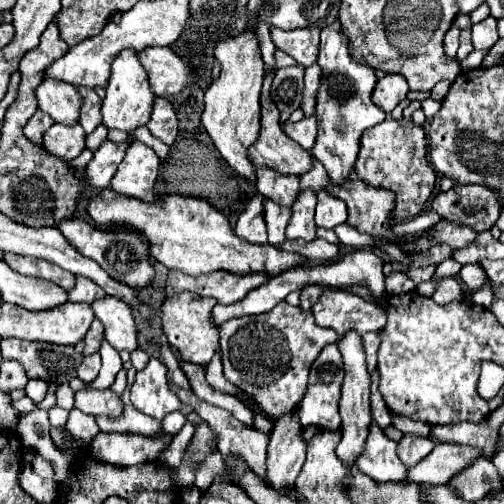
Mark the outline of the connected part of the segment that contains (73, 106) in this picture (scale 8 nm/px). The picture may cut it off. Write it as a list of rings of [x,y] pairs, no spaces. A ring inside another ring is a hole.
[[[46,77],[36,87],[36,99],[38,99],[38,109],[48,113],[56,123],[64,125],[78,123],[82,97],[70,83]]]

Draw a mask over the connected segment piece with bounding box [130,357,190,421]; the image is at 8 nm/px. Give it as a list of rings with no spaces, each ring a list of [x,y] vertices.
[[[150,357],[146,369],[136,373],[136,381],[130,389],[130,399],[132,399],[132,405],[140,409],[140,413],[150,415],[158,421],[172,411],[180,411],[184,415],[190,413],[188,405],[184,405],[168,389],[166,367],[156,357]]]

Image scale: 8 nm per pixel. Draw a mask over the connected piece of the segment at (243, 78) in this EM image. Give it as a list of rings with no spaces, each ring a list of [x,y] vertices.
[[[248,25],[246,31],[242,31],[236,37],[226,37],[224,41],[220,41],[214,49],[214,57],[220,61],[222,71],[220,77],[208,87],[206,95],[204,95],[204,113],[202,113],[202,125],[206,127],[208,135],[212,137],[216,149],[220,151],[220,155],[224,157],[224,161],[242,177],[254,181],[256,173],[254,173],[254,165],[248,161],[246,153],[248,147],[256,141],[258,131],[260,131],[260,89],[262,89],[262,81],[264,81],[264,61],[260,55],[260,41],[256,37],[256,25]]]

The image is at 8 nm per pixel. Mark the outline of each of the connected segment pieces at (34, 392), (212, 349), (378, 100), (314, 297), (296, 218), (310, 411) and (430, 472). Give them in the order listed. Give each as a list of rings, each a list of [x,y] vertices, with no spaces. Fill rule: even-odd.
[[[32,379],[24,387],[26,397],[30,397],[34,403],[40,403],[46,397],[46,391],[48,391],[48,383],[44,379]]]
[[[182,291],[174,297],[164,299],[162,331],[168,337],[168,343],[178,349],[182,361],[204,365],[220,349],[218,329],[210,323],[210,311],[214,305],[216,305],[216,301],[212,301],[212,297],[202,297],[202,295],[196,295],[190,291]]]
[[[384,75],[382,79],[378,79],[376,89],[372,93],[372,101],[384,109],[386,113],[392,113],[392,109],[406,99],[408,95],[408,83],[402,75]]]
[[[308,285],[308,287],[304,287],[302,289],[302,295],[300,295],[300,307],[304,309],[304,311],[308,311],[318,299],[320,299],[320,295],[322,295],[322,287],[320,285]]]
[[[302,191],[296,203],[292,205],[292,219],[286,227],[286,239],[316,239],[316,225],[314,225],[314,207],[316,207],[316,193]]]
[[[326,345],[322,353],[316,357],[310,369],[310,381],[308,381],[308,391],[298,407],[298,417],[300,425],[318,425],[328,431],[338,431],[340,429],[340,415],[338,415],[338,399],[340,399],[340,385],[344,379],[344,365],[342,365],[342,355],[338,351],[338,345]]]
[[[440,443],[424,461],[420,461],[420,465],[408,469],[408,483],[446,485],[454,475],[470,467],[478,457],[484,457],[478,447]]]

